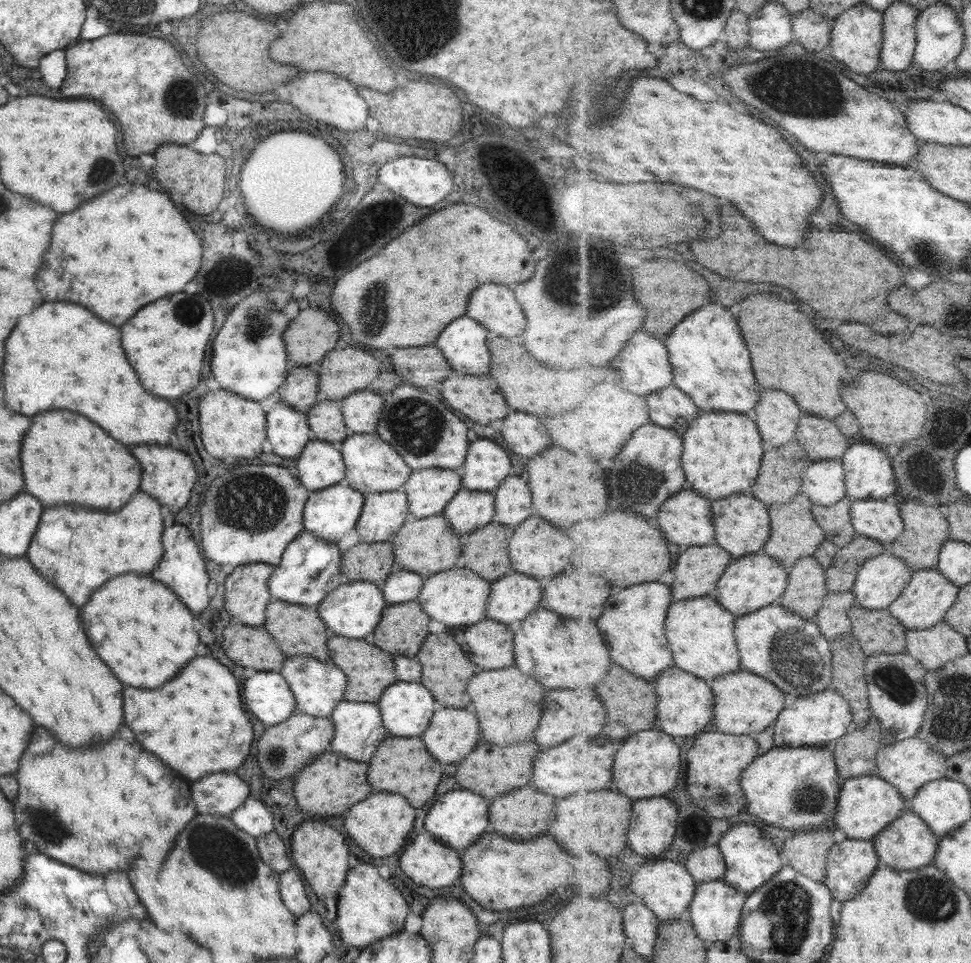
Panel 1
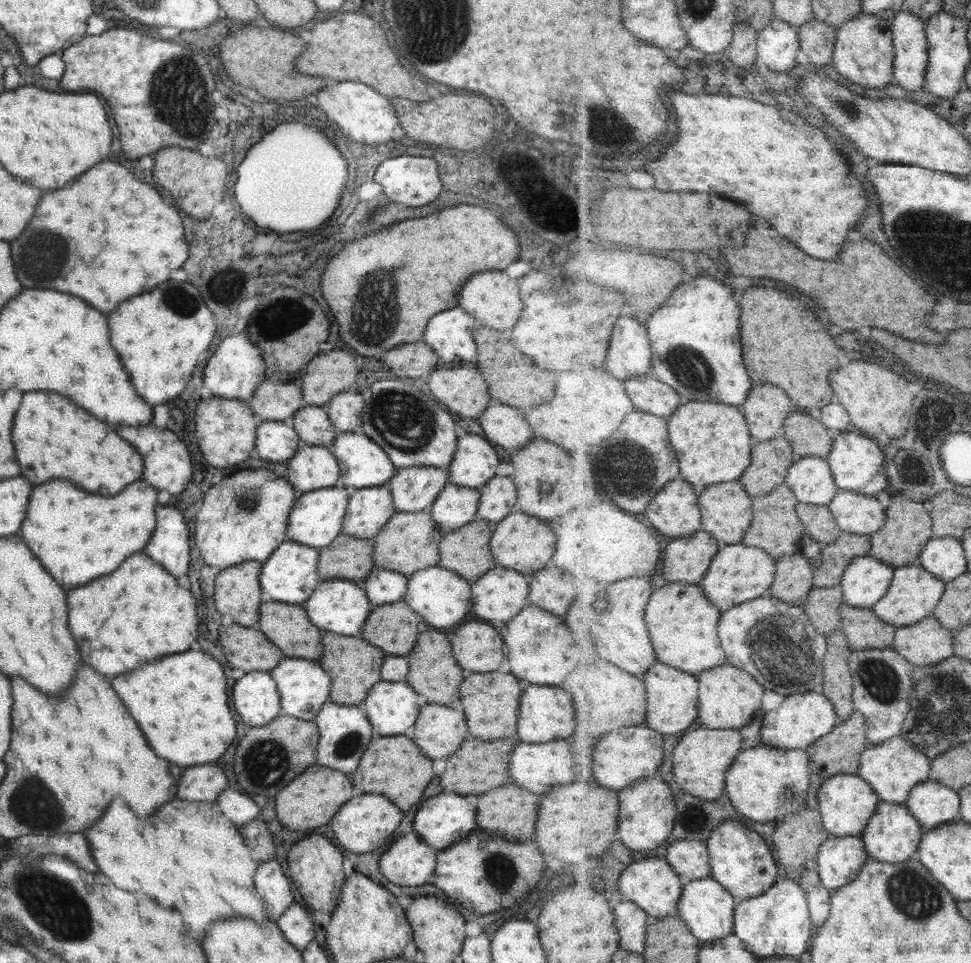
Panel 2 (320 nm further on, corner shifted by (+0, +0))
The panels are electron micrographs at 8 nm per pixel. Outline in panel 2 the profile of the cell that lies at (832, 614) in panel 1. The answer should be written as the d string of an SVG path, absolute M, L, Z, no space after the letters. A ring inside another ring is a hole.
M841 584L832 587L814 586L809 591L806 604L803 606L813 626L823 635L842 628L841 605L844 603L844 592Z

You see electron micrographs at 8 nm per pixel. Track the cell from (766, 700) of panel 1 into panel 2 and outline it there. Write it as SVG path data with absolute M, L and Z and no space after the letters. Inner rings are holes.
M731 663L715 667L696 675L700 681L700 717L698 720L707 729L735 728L747 726L759 712L763 704L765 687L745 669L737 668Z

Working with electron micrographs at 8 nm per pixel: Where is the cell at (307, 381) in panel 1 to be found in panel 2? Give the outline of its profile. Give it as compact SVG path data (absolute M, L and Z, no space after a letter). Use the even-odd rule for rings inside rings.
M263 384L257 385L253 396L245 404L254 416L261 420L279 422L287 416L291 418L294 412L304 406L301 392L293 384Z

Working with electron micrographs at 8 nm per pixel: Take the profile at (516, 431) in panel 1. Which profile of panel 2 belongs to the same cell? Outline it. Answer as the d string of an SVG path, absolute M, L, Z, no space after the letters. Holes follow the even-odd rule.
M493 404L479 416L479 426L485 438L505 450L519 450L531 440L531 428L515 408Z

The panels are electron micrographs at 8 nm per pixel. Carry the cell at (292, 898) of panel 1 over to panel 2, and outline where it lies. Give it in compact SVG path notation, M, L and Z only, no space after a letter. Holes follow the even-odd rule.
M275 860L257 864L253 887L255 887L255 893L261 897L267 919L271 922L276 922L285 912L285 908L294 902L289 880L285 878Z

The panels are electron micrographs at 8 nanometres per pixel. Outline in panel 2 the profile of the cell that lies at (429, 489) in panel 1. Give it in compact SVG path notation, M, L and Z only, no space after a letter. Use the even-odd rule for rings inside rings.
M413 465L395 469L385 486L389 489L396 513L421 512L430 509L437 493L447 482L445 468Z

